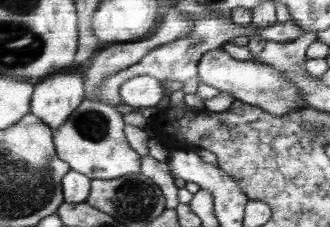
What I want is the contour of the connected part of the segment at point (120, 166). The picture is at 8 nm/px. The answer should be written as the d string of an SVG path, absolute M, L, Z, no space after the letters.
M87 99L61 129L55 129L54 137L59 156L70 162L73 169L87 174L89 178L107 180L125 177L126 174L137 174L139 164L142 164L141 156L129 148L125 134L123 134L123 128L125 128L125 124L123 124L123 114L120 111L103 101Z

